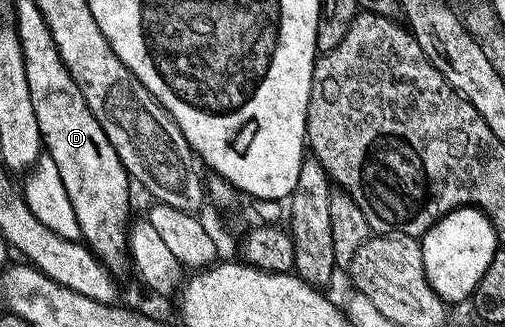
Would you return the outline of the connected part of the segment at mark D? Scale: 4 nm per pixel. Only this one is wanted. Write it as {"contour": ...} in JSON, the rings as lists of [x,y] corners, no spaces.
{"contour":[[[60,60],[47,63],[47,67],[27,68],[29,90],[43,134],[43,145],[68,190],[86,246],[112,275],[122,277],[133,267],[127,221],[131,215],[131,179],[114,141],[103,128],[106,127],[104,120],[92,111],[65,61],[59,63]]]}

